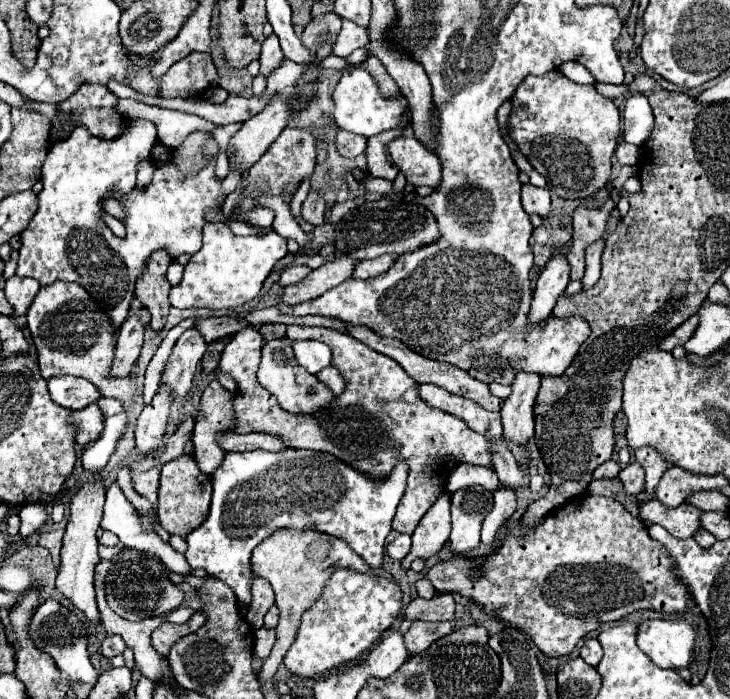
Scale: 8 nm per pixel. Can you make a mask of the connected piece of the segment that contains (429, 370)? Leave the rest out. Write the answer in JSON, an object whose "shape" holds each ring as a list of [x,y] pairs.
{"shape":[[[347,324],[347,332],[349,332],[355,340],[361,340],[363,344],[367,344],[371,350],[381,352],[381,354],[393,358],[395,362],[399,362],[401,368],[405,368],[405,372],[407,372],[413,380],[417,380],[419,384],[435,384],[435,386],[441,386],[441,388],[445,388],[447,392],[451,392],[451,394],[455,394],[455,396],[475,400],[475,402],[481,404],[485,410],[499,410],[499,408],[503,406],[503,400],[497,398],[497,396],[493,396],[493,394],[489,392],[489,386],[487,386],[487,384],[483,384],[483,382],[479,382],[479,380],[475,380],[475,378],[471,378],[471,376],[467,376],[467,372],[465,372],[465,370],[459,370],[457,366],[451,366],[451,364],[447,364],[447,362],[437,362],[437,360],[429,360],[429,358],[425,358],[425,356],[419,356],[417,352],[409,350],[401,340],[381,338],[381,336],[377,336],[371,328],[365,328],[365,326]]]}

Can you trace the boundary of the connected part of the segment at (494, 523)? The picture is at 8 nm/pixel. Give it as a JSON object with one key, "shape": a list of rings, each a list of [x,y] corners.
{"shape":[[[499,486],[497,492],[495,492],[493,510],[483,520],[481,542],[483,544],[493,544],[497,530],[509,520],[509,516],[513,512],[515,512],[515,492],[511,488],[507,488],[507,486]]]}

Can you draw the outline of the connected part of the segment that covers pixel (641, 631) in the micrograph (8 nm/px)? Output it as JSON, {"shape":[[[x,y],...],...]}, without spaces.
{"shape":[[[647,620],[637,628],[637,646],[659,668],[689,668],[695,648],[695,632],[681,620]]]}

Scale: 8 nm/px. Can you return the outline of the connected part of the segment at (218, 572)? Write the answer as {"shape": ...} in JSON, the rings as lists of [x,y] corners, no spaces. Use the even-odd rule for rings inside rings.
{"shape":[[[281,450],[281,452],[229,452],[221,466],[211,476],[213,482],[213,502],[205,524],[187,536],[187,562],[191,568],[203,568],[211,576],[223,580],[243,604],[251,604],[251,582],[255,578],[251,570],[251,554],[257,544],[269,538],[277,528],[301,528],[313,526],[317,532],[345,540],[371,568],[381,568],[383,564],[383,544],[391,532],[391,520],[395,508],[403,496],[407,482],[407,464],[399,462],[387,480],[371,480],[351,466],[335,460],[335,456],[313,450]]]}

